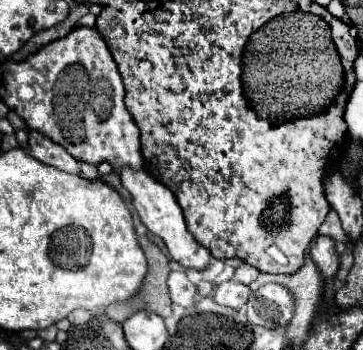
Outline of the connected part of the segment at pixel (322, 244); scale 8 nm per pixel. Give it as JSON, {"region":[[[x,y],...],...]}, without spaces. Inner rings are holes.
{"region":[[[317,236],[309,252],[313,254],[313,260],[317,262],[323,278],[325,280],[333,278],[339,268],[339,254],[335,252],[335,242],[327,236]]]}

